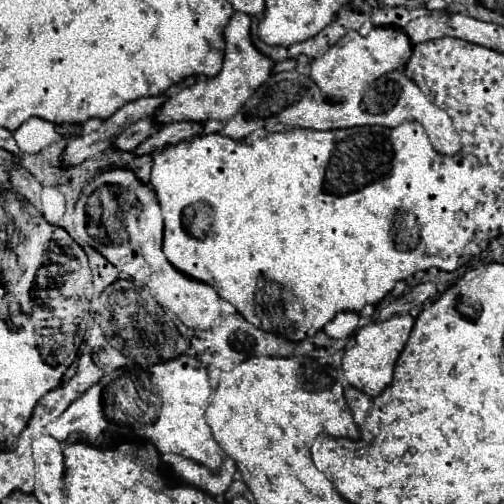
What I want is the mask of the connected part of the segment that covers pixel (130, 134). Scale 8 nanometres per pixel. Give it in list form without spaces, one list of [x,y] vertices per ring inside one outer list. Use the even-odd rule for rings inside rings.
[[[139,120],[139,122],[135,122],[135,124],[131,124],[129,128],[125,128],[119,136],[117,136],[117,140],[115,140],[115,148],[119,148],[119,150],[127,150],[127,152],[133,152],[141,142],[145,142],[155,130],[159,128],[159,124],[155,122],[155,120]]]

